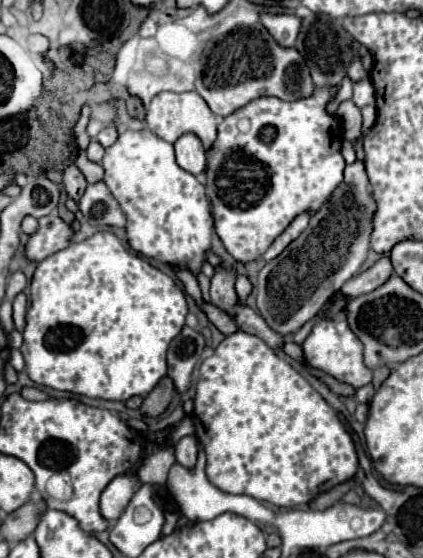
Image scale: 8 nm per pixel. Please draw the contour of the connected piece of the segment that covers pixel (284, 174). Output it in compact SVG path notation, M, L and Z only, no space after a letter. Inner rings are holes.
M322 88L314 96L294 102L284 102L274 96L256 98L218 124L218 138L208 154L206 190L212 200L214 230L234 260L250 262L260 258L294 216L304 210L314 214L332 194L332 188L340 184L346 166L340 154L342 132L338 120L326 114L326 104L334 94L336 88Z

